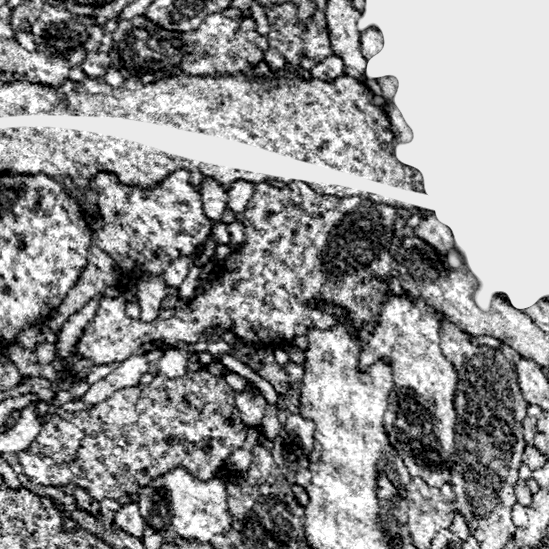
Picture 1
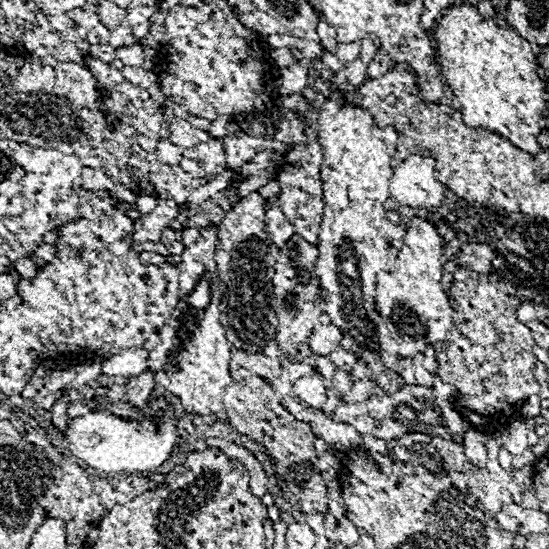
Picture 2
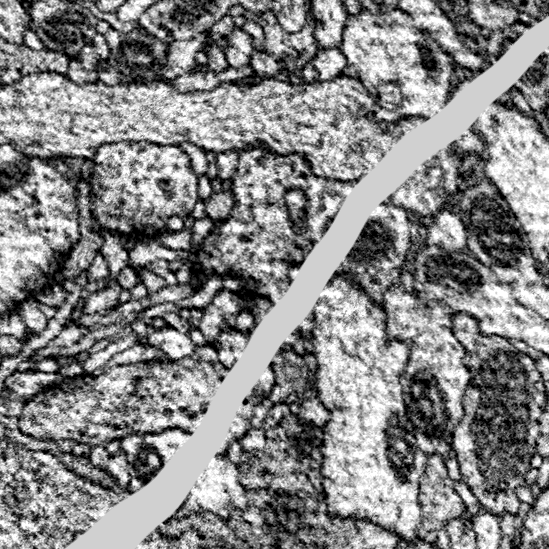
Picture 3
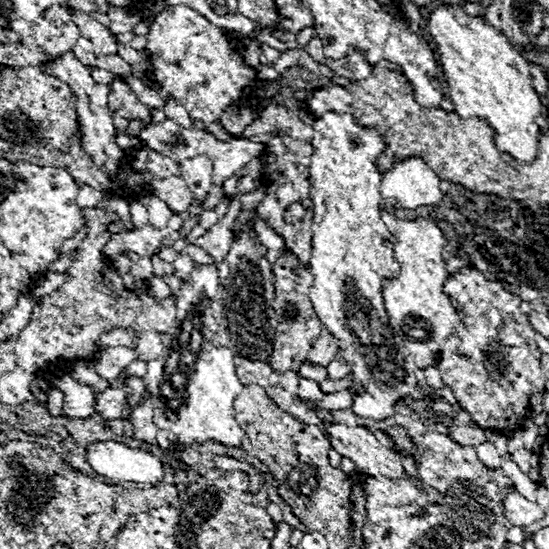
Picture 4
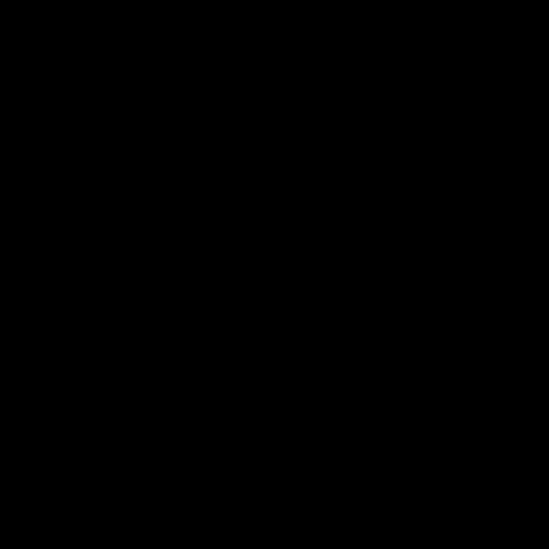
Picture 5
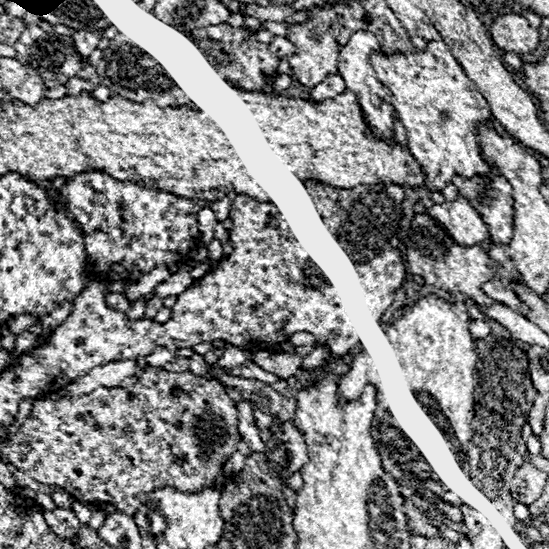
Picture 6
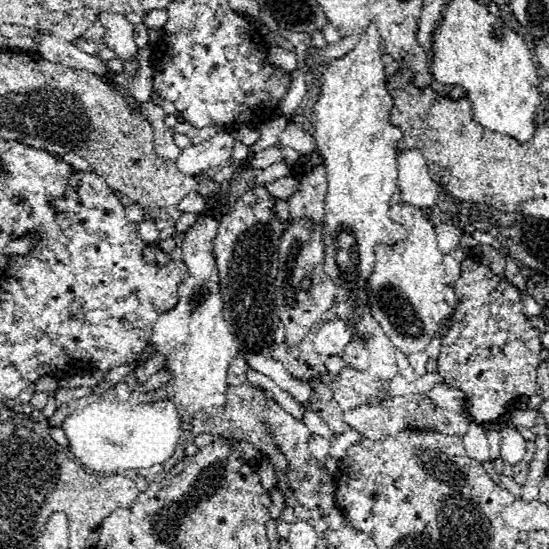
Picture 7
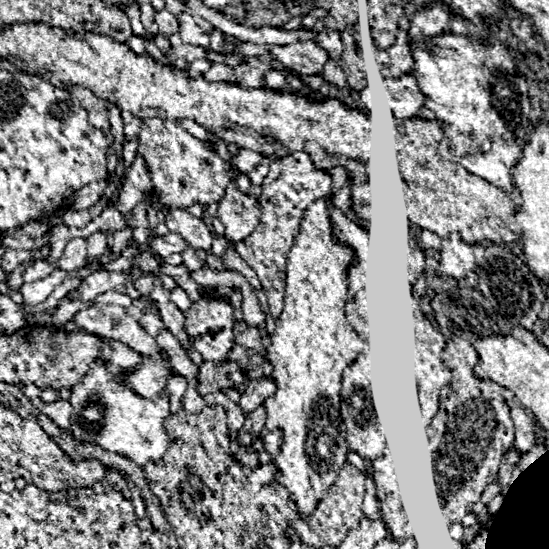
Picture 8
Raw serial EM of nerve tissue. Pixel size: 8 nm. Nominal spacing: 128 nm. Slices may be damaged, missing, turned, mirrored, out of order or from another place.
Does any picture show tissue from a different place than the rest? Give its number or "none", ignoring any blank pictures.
none

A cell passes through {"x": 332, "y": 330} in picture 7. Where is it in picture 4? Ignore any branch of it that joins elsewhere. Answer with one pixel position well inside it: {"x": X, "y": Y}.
{"x": 325, "y": 349}

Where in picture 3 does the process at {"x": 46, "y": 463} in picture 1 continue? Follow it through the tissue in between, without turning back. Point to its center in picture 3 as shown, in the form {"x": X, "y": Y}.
{"x": 124, "y": 400}

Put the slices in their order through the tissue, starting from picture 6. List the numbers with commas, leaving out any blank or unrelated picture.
6, 1, 3, 8, 4, 2, 7

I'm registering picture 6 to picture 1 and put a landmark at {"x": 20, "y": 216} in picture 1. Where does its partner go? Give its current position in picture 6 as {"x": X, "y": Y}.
{"x": 15, "y": 211}

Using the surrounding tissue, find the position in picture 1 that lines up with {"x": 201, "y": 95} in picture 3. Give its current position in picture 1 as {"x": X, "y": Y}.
{"x": 213, "y": 89}

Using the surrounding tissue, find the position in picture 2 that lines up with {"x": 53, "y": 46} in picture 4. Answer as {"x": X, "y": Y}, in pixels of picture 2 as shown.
{"x": 67, "y": 33}

